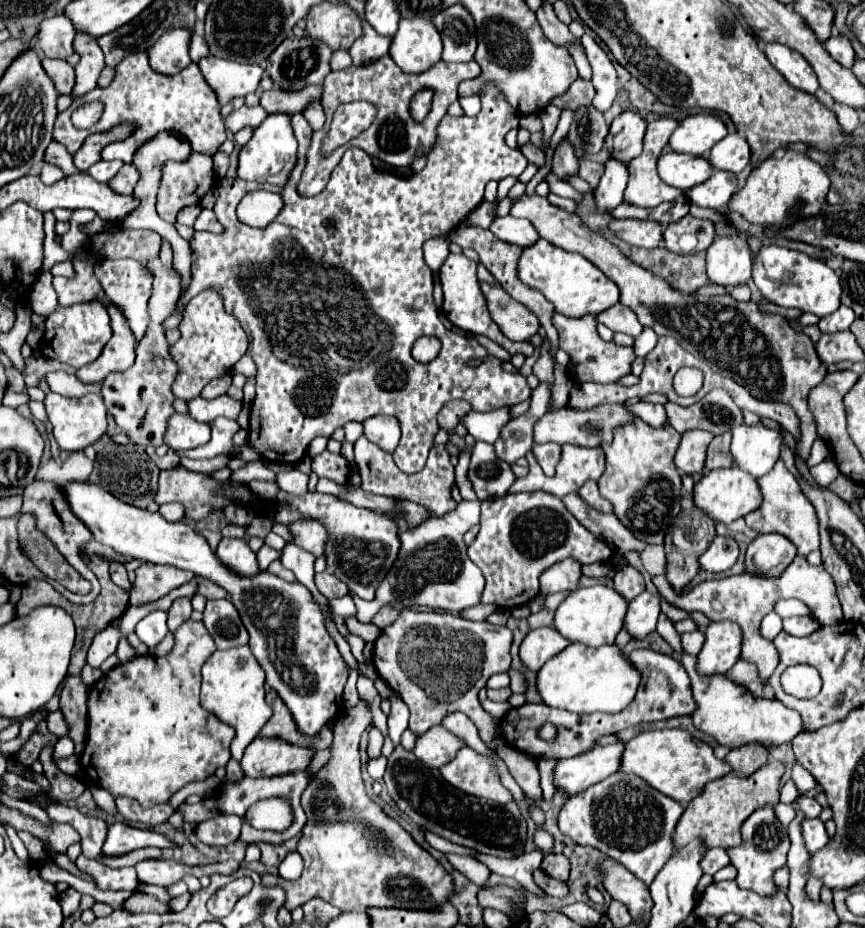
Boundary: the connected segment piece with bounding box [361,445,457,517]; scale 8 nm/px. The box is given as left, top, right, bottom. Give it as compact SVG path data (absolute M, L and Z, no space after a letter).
M433 445L433 449L429 451L429 459L427 459L425 467L421 469L421 473L407 475L391 459L391 461L387 461L387 471L383 471L383 473L361 473L361 479L363 479L361 487L365 491L377 493L377 495L389 495L395 499L415 501L415 503L423 505L431 513L431 517L443 517L445 513L449 513L451 509L457 507L457 501L451 495L455 475L453 475L453 465L449 463L449 453L445 451L445 445Z

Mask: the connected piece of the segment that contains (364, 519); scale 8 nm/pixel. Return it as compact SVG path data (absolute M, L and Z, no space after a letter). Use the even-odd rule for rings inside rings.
M279 491L277 503L313 517L327 529L327 535L329 535L329 539L325 543L327 571L331 571L337 579L341 579L351 589L351 593L355 593L357 597L361 597L365 601L373 601L379 581L383 581L387 571L393 567L393 559L385 559L379 553L397 553L399 555L399 549L401 549L399 525L395 523L395 519L391 519L383 513L375 513L371 509L359 509L359 507L355 507L347 501L341 501L339 497L327 495L327 493L307 493L301 497L289 497L285 491ZM339 553L357 553L357 555L339 559Z

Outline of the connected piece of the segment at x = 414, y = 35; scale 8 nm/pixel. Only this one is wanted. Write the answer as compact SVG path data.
M401 19L389 55L405 73L423 73L441 59L441 37L429 19Z

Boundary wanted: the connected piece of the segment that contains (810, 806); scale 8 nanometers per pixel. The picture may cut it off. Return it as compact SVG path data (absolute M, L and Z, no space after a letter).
M797 797L793 801L793 805L799 807L803 811L803 815L807 815L807 817L817 817L821 813L821 805L813 797Z

